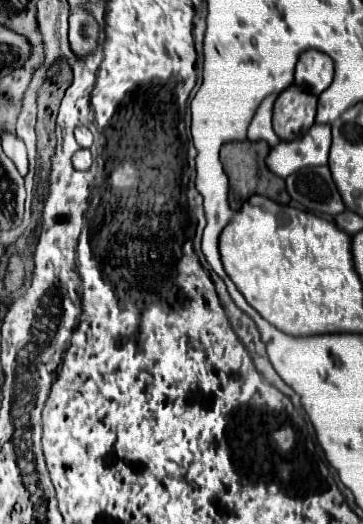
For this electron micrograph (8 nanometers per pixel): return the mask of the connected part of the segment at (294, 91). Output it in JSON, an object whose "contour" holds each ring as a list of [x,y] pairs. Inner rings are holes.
{"contour":[[[289,85],[273,105],[273,131],[283,141],[297,139],[315,123],[315,111],[317,97],[297,85]]]}

